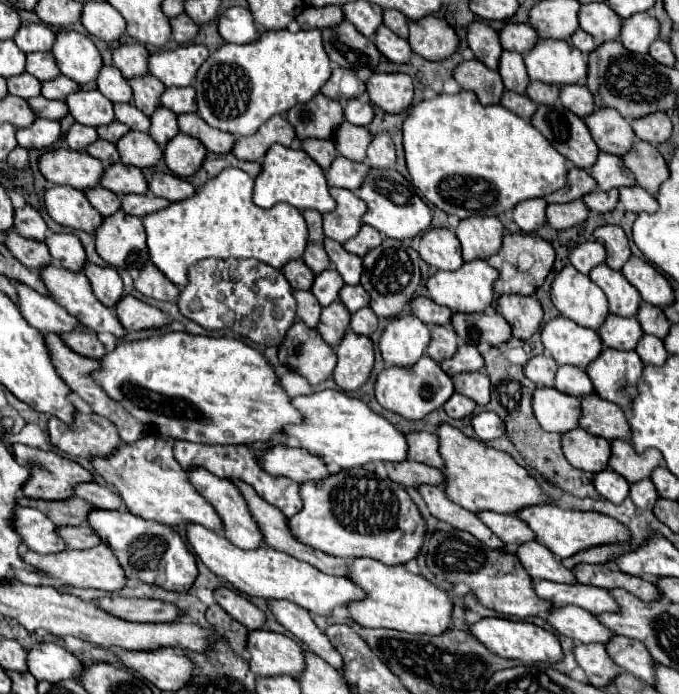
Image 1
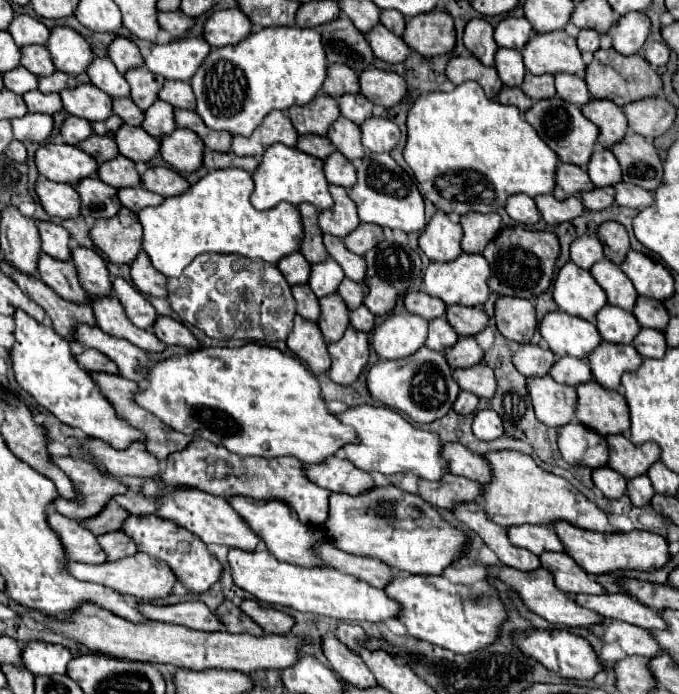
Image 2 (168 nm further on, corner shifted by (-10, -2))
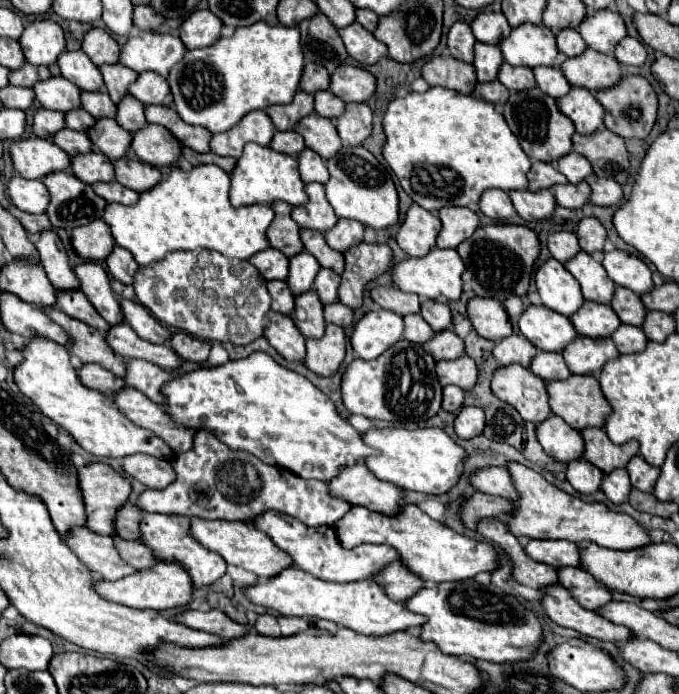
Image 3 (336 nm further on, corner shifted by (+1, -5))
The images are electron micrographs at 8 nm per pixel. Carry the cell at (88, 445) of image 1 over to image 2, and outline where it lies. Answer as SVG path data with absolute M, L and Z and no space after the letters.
M83 438L81 448L89 456L97 458L105 466L105 470L115 478L121 478L121 476L153 478L159 474L157 460L145 450L141 442L133 442L131 448L117 450L99 438Z

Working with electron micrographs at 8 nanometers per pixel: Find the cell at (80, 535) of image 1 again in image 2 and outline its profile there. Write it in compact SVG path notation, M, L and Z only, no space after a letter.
M107 532L97 536L99 546L107 554L107 560L119 560L123 556L131 556L137 552L133 540L125 532Z

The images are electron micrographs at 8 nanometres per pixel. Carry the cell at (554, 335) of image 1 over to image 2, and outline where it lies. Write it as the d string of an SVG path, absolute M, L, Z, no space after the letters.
M565 312L547 314L539 324L539 332L559 358L565 354L573 358L587 358L603 340L593 322Z

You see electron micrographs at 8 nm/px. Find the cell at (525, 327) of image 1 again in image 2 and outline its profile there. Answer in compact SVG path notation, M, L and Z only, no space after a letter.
M499 298L495 302L497 330L517 344L529 344L537 330L535 306L525 298Z

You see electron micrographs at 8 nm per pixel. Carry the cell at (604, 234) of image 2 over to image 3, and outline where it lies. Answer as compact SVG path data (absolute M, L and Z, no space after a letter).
M584 217L584 219L578 223L576 237L578 237L580 247L582 247L586 253L602 251L604 241L606 241L606 229L600 225L598 219L594 219L594 217Z

